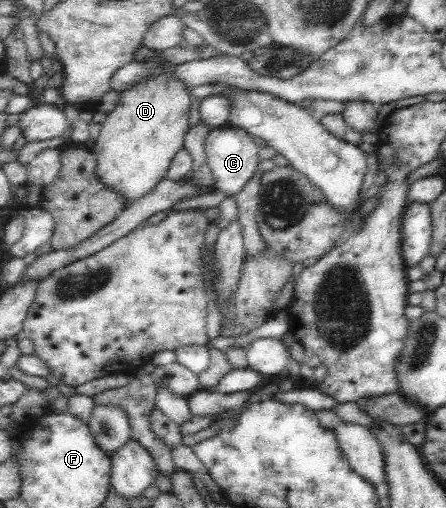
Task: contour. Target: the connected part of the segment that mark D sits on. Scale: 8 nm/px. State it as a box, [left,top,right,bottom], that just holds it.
[93,76,195,205]

